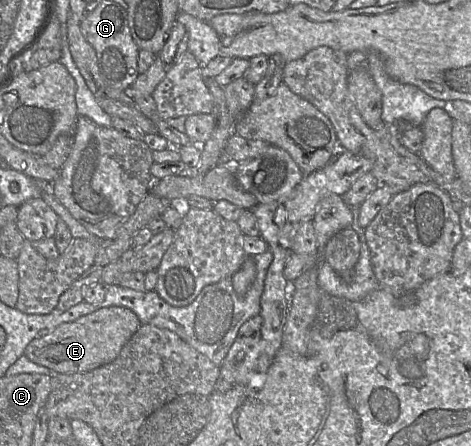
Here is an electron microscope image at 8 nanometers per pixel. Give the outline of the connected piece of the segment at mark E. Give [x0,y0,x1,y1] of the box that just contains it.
[24,307,140,374]

